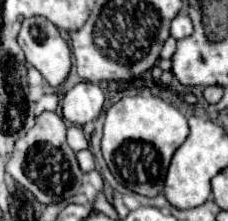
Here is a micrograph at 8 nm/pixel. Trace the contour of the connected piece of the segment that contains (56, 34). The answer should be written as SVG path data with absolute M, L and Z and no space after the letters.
M44 17L26 19L22 23L18 43L26 61L34 65L52 87L60 87L68 79L72 53L54 23Z

